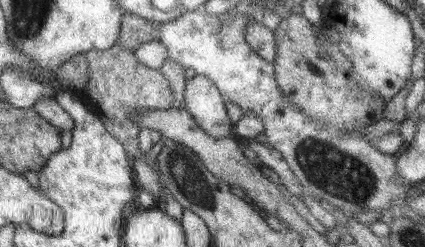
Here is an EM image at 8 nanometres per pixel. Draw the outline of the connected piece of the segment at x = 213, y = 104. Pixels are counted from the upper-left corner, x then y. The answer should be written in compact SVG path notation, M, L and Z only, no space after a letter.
M196 75L193 79L186 82L184 90L186 110L195 117L197 125L203 127L203 131L213 138L236 138L234 133L234 123L229 118L227 113L227 102L221 91L207 78L201 75Z

